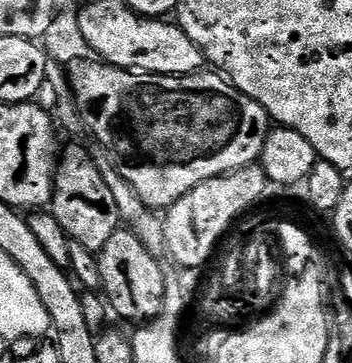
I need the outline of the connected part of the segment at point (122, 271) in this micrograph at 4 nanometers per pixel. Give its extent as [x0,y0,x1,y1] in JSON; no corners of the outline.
[97,230,169,324]

